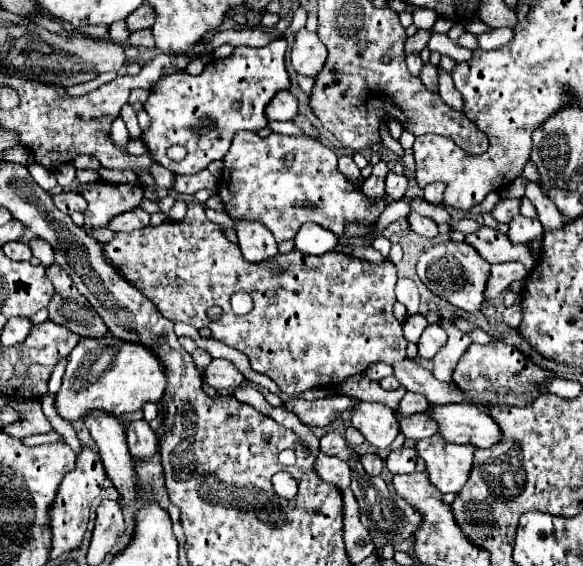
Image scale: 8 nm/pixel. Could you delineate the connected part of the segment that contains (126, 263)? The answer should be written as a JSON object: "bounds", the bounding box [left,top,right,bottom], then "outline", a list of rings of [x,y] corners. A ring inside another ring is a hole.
{"bounds":[104,203,406,395],"outline":[[[192,203],[188,205],[188,213],[184,217],[182,223],[162,223],[160,227],[142,227],[138,231],[130,231],[130,233],[116,233],[116,237],[104,245],[104,253],[106,257],[114,263],[114,267],[130,281],[134,283],[156,307],[158,311],[172,323],[190,323],[194,325],[196,329],[208,325],[212,329],[212,337],[246,353],[250,357],[250,365],[254,371],[262,373],[262,375],[268,375],[274,383],[278,383],[278,387],[286,393],[286,395],[296,395],[296,393],[302,393],[302,391],[308,391],[308,389],[314,389],[314,387],[326,387],[326,385],[340,385],[344,379],[348,379],[350,375],[356,375],[356,373],[364,373],[368,365],[372,363],[398,363],[406,357],[406,339],[402,335],[402,325],[394,319],[392,315],[392,307],[396,303],[396,295],[394,295],[394,285],[396,285],[396,265],[386,259],[384,263],[370,263],[370,261],[364,261],[364,259],[358,259],[358,257],[352,257],[352,255],[346,255],[346,253],[338,253],[338,251],[330,251],[326,255],[304,255],[300,251],[290,251],[286,255],[276,255],[276,263],[272,267],[266,267],[264,263],[248,263],[242,253],[240,253],[240,247],[236,243],[232,243],[226,235],[224,235],[224,229],[216,223],[212,223],[206,213],[204,213],[204,207],[200,203]],[[238,291],[244,291],[252,297],[254,301],[254,309],[246,315],[234,315],[232,307],[230,307],[230,297],[232,293],[238,293]],[[212,305],[220,305],[222,307],[222,319],[216,321],[216,323],[208,323],[208,317],[206,317],[206,311],[208,307]]]}

